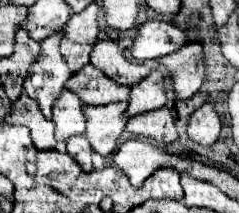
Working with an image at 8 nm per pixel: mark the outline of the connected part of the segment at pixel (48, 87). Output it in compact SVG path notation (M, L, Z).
M51 35L51 39L41 41L39 59L31 65L29 85L25 85L25 93L35 99L47 119L51 119L53 101L65 89L65 81L71 77L63 55L59 53L59 35Z

